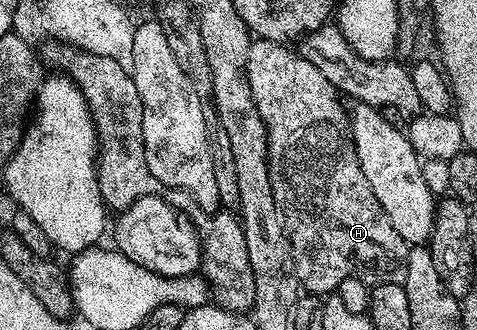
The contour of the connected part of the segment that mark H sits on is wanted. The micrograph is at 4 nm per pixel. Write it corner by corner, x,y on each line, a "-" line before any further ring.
256,38
252,42
246,68
249,89
253,93
253,101
261,113
264,125
267,126
267,169
273,189
273,197
283,215
283,223
287,227
287,240
291,242
295,272
301,280
302,286
306,290
308,287
311,291
331,291
346,275
356,275
361,282
367,283
366,285
402,283
407,268
409,244
400,237
397,229
393,229
393,225
389,221
389,217
385,217
377,197
373,197
373,189
369,189
369,181
365,181
365,173
361,173
361,165
357,161
357,153
355,152
355,142
351,139
351,120
348,112
346,110
343,112
342,101
344,102
344,100
341,98
340,92
327,80
325,73
321,73
321,69
317,69
312,63
305,61
298,50
281,43
274,43
268,39

